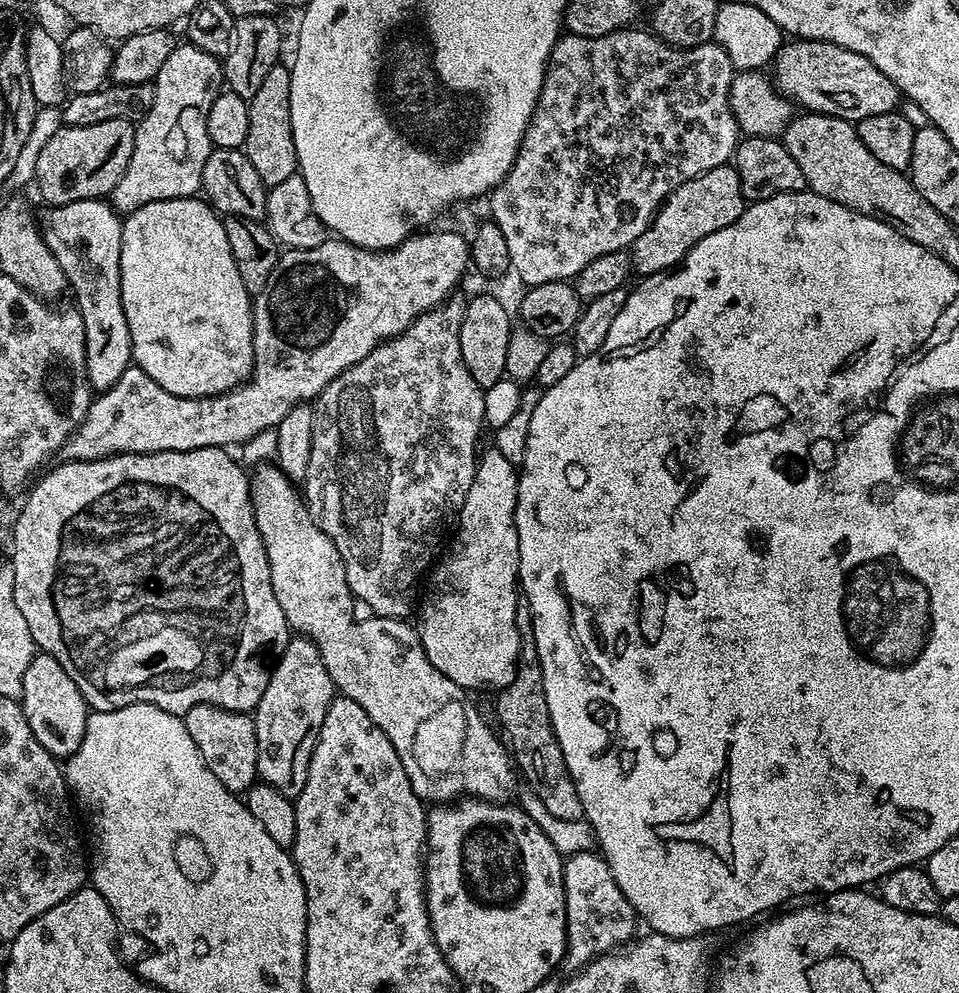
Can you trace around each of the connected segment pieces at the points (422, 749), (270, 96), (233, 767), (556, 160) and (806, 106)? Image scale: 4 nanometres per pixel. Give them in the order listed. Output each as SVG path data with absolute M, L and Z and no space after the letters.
M272 462L261 463L251 473L250 483L252 485L252 509L258 526L258 534L262 538L266 558L270 562L270 582L274 586L274 598L278 598L278 606L282 606L282 614L286 614L289 629L316 643L318 654L330 674L332 685L336 687L337 693L358 702L358 706L362 706L362 710L366 710L366 714L370 714L370 718L374 718L374 726L378 726L378 730L382 730L382 734L386 734L386 738L390 738L390 746L394 746L394 750L398 750L398 758L402 758L402 766L406 770L406 778L410 778L410 786L414 790L414 794L418 794L418 798L425 802L431 802L431 800L436 800L432 802L452 802L457 798L475 798L493 802L511 801L518 792L518 772L509 751L504 747L503 741L496 738L497 733L495 731L492 733L488 729L488 724L480 717L479 710L468 701L469 693L465 689L459 688L454 682L450 682L450 678L446 678L442 674L442 670L438 670L434 666L434 662L430 662L430 658L426 658L426 654L422 650L419 631L415 627L403 628L400 625L403 623L396 618L372 618L369 624L356 624L355 618L352 617L354 597L346 582L346 570L342 558L338 554L334 542L330 542L328 535L323 532L319 523L314 519L313 513L309 512L301 489L288 479L288 475L280 467Z
M283 63L275 64L262 81L258 94L254 94L254 98L248 101L250 130L246 130L246 142L242 151L250 158L250 166L258 170L258 178L262 178L265 186L282 182L298 172L290 122L290 78L293 73L284 67Z
M213 704L194 706L182 717L198 754L206 762L210 774L226 786L226 790L237 794L247 793L257 783L256 767L258 766L258 742L256 741L256 721L247 712L231 712Z
M629 26L610 34L602 34L598 38L564 34L556 41L552 57L548 60L548 67L536 109L532 119L528 121L528 129L524 131L516 161L512 163L512 169L506 174L504 181L490 193L491 219L506 237L506 247L510 249L511 271L514 276L516 272L517 278L524 283L524 286L545 284L555 280L571 281L580 275L583 268L590 266L594 258L602 258L602 254L631 249L633 242L652 225L656 211L677 186L682 182L690 182L690 178L706 170L714 170L729 163L735 157L736 146L742 139L740 127L736 125L728 101L734 69L730 62L730 54L726 54L726 50L722 50L722 46L718 43L709 42L693 48L677 48L651 31L643 32L640 26Z
M796 38L788 43L776 53L770 72L773 72L776 88L793 105L800 107L801 104L801 109L853 122L870 118L870 114L897 111L899 104L896 103L901 103L902 93L878 66L874 66L874 62L870 62L870 58L821 40Z

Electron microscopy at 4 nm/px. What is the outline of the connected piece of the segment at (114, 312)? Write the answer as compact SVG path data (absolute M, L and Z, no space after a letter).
M107 199L79 200L69 204L57 204L43 209L38 223L50 254L62 266L64 278L69 289L80 292L78 311L82 314L82 326L86 330L86 370L88 383L93 386L110 386L133 363L130 330L126 326L126 314L122 310L120 297L120 255L122 254L121 213L112 207Z

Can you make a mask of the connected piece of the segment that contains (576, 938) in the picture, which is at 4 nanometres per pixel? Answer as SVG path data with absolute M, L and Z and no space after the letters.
M599 851L579 852L565 859L564 909L568 927L568 950L562 961L565 973L579 972L596 957L619 949L637 935L636 911L626 902L626 894L618 890L618 882Z

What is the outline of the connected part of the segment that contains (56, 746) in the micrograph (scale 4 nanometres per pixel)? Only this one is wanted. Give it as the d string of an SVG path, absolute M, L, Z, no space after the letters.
M37 651L30 666L26 666L26 678L22 678L22 694L20 700L24 706L26 722L30 722L30 730L34 730L34 738L46 746L51 756L67 758L78 750L82 744L82 734L86 734L89 707L84 701L82 690L74 686L74 678L62 670L62 662L50 654Z

